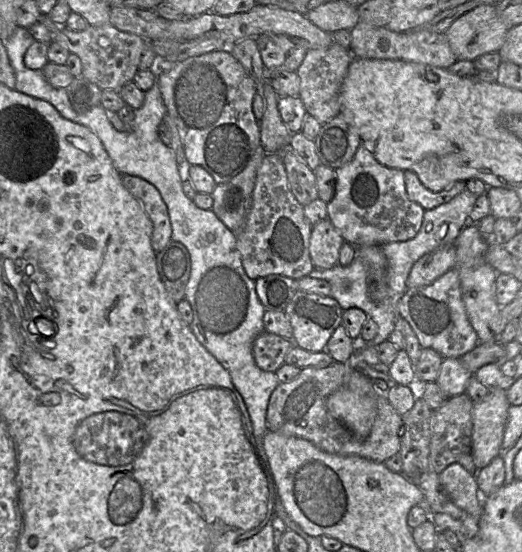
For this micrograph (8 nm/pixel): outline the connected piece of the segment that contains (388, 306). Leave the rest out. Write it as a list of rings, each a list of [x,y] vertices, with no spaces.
[[[465,189],[449,202],[433,209],[425,210],[422,225],[412,239],[402,242],[389,242],[381,245],[381,250],[387,259],[387,269],[385,276],[378,278],[377,281],[371,282],[371,275],[364,262],[357,255],[351,264],[347,266],[336,264],[330,269],[314,268],[308,274],[312,278],[323,279],[330,284],[330,296],[339,303],[343,311],[349,308],[359,308],[377,323],[378,332],[371,342],[355,340],[356,351],[352,354],[348,362],[348,364],[361,371],[368,378],[383,379],[389,388],[397,384],[388,373],[379,372],[362,361],[357,354],[357,350],[365,345],[377,346],[383,341],[388,340],[389,335],[395,329],[395,321],[399,315],[397,311],[398,302],[408,289],[406,282],[412,266],[423,255],[444,246],[454,245],[461,230],[466,225],[471,224],[469,222],[469,215],[477,198],[478,196],[468,189]]]

